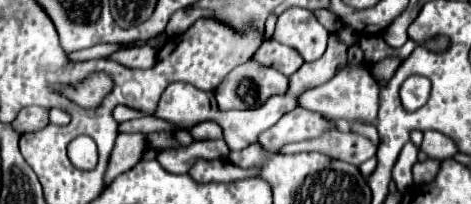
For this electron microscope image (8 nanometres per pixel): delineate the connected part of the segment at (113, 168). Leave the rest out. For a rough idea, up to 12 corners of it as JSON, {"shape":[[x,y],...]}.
{"shape":[[121,133],[111,151],[107,185],[141,161],[143,133]]}

